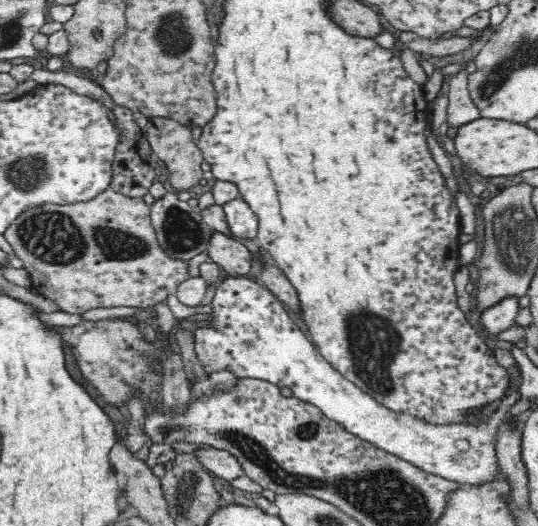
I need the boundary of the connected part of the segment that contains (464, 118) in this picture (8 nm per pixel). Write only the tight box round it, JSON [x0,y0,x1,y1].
[446,63,480,129]

